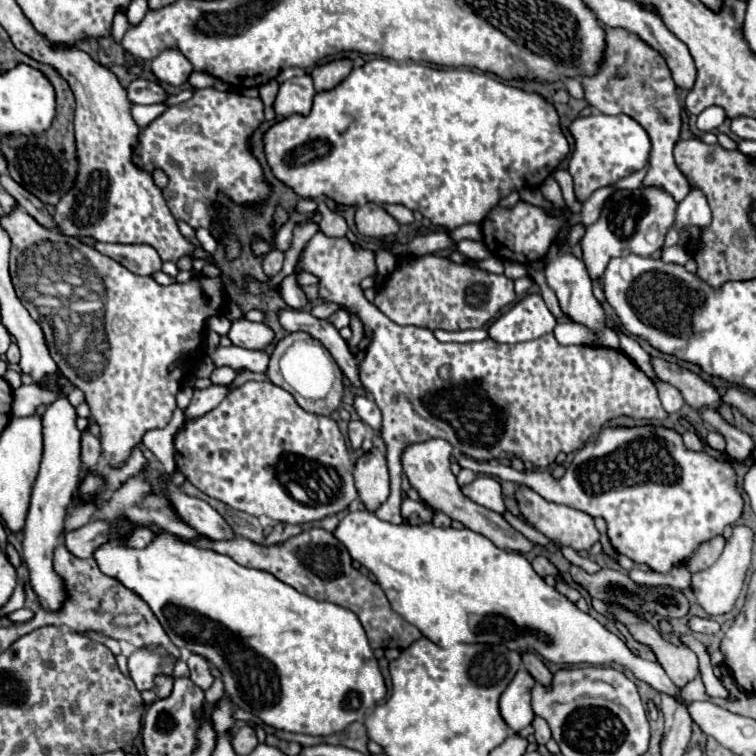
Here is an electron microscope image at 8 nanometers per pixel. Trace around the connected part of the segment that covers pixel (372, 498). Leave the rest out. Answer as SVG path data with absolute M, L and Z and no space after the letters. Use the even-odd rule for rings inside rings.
M374 447L370 453L362 455L356 461L354 483L358 499L364 503L366 511L376 511L388 499L388 465L384 453L378 447Z

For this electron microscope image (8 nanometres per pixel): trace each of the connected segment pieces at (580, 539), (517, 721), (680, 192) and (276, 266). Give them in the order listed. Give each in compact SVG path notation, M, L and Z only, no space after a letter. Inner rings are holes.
M520 485L518 491L516 491L516 501L518 501L518 507L520 507L520 513L522 517L526 519L526 523L530 523L534 529L538 529L540 533L544 533L546 537L554 539L556 543L560 545L566 545L566 547L572 547L574 551L588 551L598 539L600 539L600 533L594 525L594 519L580 511L580 509L574 509L574 507L568 507L568 505L558 505L558 503L552 503L552 501L546 501L544 497L540 497L534 489L526 487L526 485Z
M520 669L516 673L516 677L510 681L510 685L504 689L504 693L500 695L500 701L498 701L500 715L512 731L524 729L534 719L534 711L530 707L532 685L534 685L534 681L532 681L532 677L528 677L528 671Z
M602 27L606 31L606 47L594 77L582 77L584 99L600 113L624 113L646 129L652 141L652 153L644 185L664 185L664 189L668 189L668 193L672 193L672 197L676 197L680 203L690 193L690 183L672 157L672 149L680 137L682 127L682 105L678 99L676 83L672 79L672 71L668 69L664 57L648 43L644 43L636 33L622 27Z
M272 249L272 251L270 251L268 255L264 255L264 259L262 259L262 269L264 269L264 273L266 273L268 277L276 275L276 273L282 269L282 261L284 261L282 251Z

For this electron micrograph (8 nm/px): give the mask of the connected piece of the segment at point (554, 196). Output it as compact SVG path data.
M548 177L546 183L542 185L542 193L548 201L554 203L554 207L564 207L564 199L562 199L562 193L560 193L560 187L556 183L554 177Z

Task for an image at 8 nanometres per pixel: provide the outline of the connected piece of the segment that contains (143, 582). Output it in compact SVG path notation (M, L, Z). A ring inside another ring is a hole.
M162 533L160 537L156 537L156 541L152 541L152 545L148 545L148 549L128 549L128 547L120 545L118 541L110 541L108 545L102 545L94 553L94 557L96 557L100 569L104 569L104 573L108 573L110 577L120 577L120 581L124 581L124 585L128 585L128 589L132 589L134 593L140 593L140 597L144 597L144 601L148 601L152 613L156 613L158 621L164 625L164 631L168 633L168 637L172 639L172 643L178 649L188 649L190 653L204 657L206 661L210 661L212 667L216 667L220 671L222 683L224 683L224 693L238 709L256 715L264 725L268 725L272 729L282 729L282 731L290 731L290 733L306 733L306 735L316 735L316 737L332 735L332 733L342 731L344 727L348 727L354 721L362 721L366 717L366 713L374 705L378 705L378 701L382 701L386 697L386 685L384 685L384 677L378 669L378 661L368 645L364 627L360 625L360 619L350 609L344 609L344 607L340 607L336 603L328 603L328 601L312 601L312 597L304 597L304 593L298 593L296 589L282 583L268 571L242 567L228 555L212 553L208 549L196 549L194 545L188 545L188 541L182 541L170 533Z

